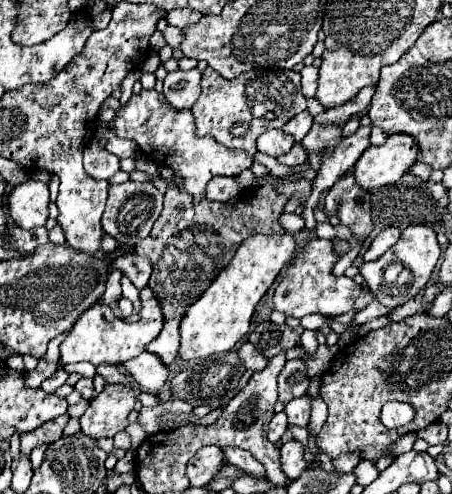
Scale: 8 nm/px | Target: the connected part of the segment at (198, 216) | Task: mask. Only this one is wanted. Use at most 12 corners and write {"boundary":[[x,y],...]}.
{"boundary":[[167,185],[135,253],[163,329],[169,365],[179,325],[253,233],[283,233],[271,185],[211,203]]}

